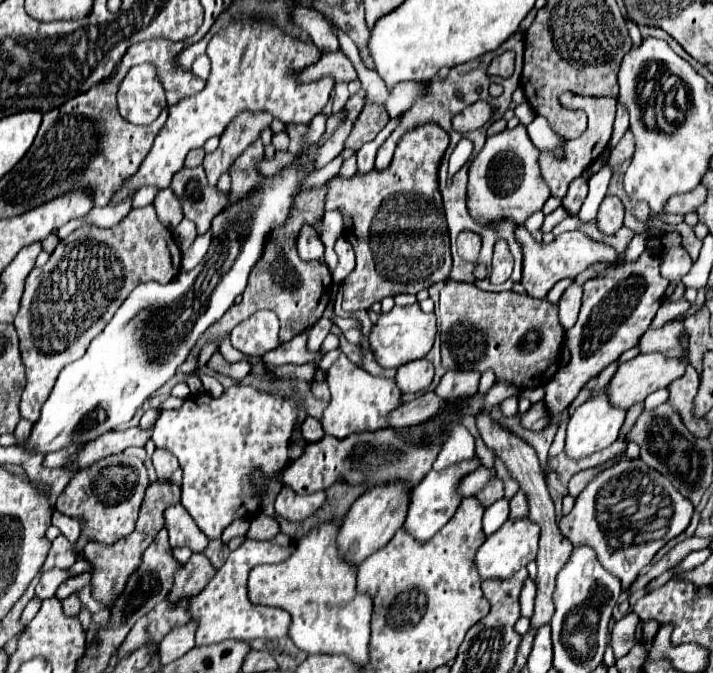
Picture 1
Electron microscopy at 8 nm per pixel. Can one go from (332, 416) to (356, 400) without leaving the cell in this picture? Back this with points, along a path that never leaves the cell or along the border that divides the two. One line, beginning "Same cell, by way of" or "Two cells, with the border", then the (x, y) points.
Same cell, by way of (342, 403)

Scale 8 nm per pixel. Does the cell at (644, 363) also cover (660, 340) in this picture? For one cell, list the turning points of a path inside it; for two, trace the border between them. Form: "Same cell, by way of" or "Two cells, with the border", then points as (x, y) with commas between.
Two cells, with the border (641, 353), (660, 352), (668, 357), (677, 357), (680, 359), (685, 358)

